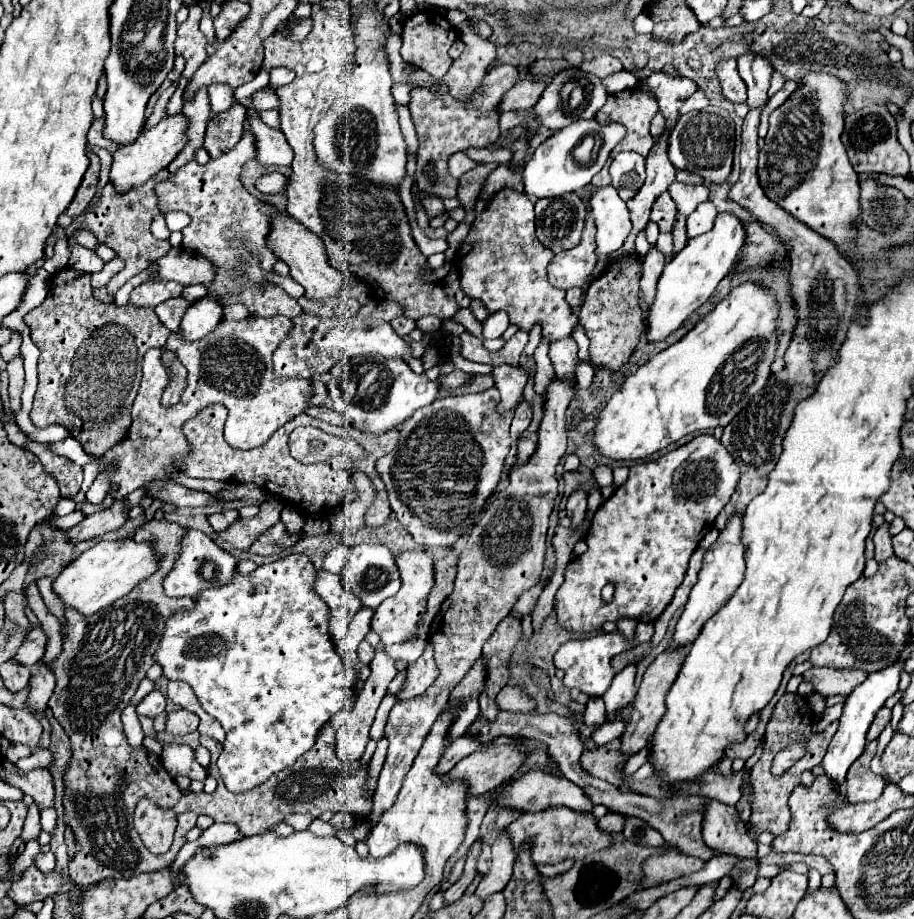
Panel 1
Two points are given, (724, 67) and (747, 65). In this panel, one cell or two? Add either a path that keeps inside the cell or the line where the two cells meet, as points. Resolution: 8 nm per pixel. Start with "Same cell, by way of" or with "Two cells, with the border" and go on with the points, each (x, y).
Two cells, with the border (737, 61), (738, 72), (740, 73), (742, 80), (744, 80), (745, 82), (745, 87), (747, 87), (747, 100), (745, 101), (745, 103)

